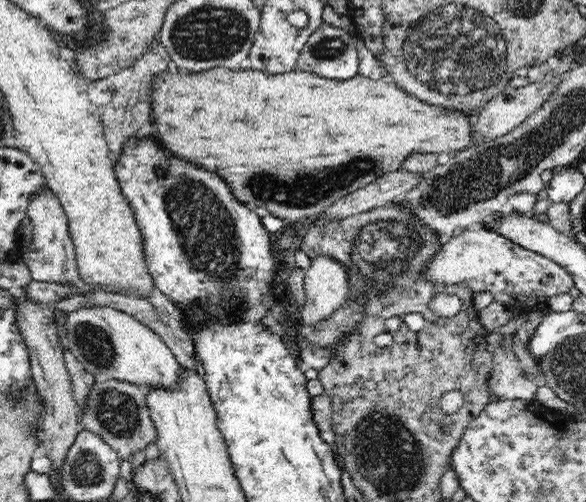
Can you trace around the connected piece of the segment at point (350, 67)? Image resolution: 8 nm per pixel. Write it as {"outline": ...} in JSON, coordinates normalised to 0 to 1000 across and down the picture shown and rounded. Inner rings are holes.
{"outline":[[[551,42],[546,56],[541,56],[519,86],[503,125],[503,141],[536,147],[539,153],[570,161],[590,161],[613,149],[613,118],[606,98],[606,80],[587,56]]]}

